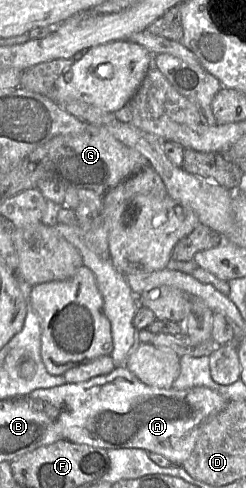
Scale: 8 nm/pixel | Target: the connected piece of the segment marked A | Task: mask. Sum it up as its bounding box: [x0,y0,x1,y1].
[21,365,228,466]

